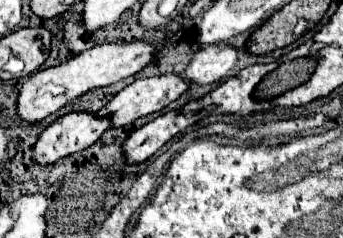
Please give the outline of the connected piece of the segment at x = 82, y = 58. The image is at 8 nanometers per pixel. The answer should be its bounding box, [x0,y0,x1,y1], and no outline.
[17,42,159,124]

